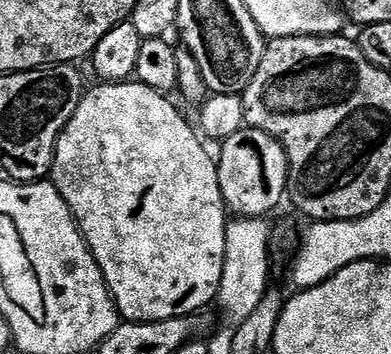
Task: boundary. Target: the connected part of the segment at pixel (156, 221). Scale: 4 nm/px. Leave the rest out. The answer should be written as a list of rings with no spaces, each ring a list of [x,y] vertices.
[[[130,20],[119,22],[98,44],[93,48],[90,55],[92,70],[104,82],[120,82],[117,86],[96,86],[85,93],[84,99],[78,104],[70,124],[66,124],[64,131],[60,133],[60,139],[56,145],[56,155],[52,161],[51,181],[58,188],[62,200],[70,208],[70,212],[76,217],[76,224],[80,233],[84,236],[84,242],[92,251],[94,260],[100,265],[102,276],[108,285],[113,300],[116,302],[116,309],[120,312],[121,319],[129,322],[165,322],[181,318],[187,314],[199,314],[208,305],[216,302],[216,293],[222,284],[222,264],[226,252],[226,228],[230,221],[226,213],[222,188],[218,184],[218,172],[216,162],[204,151],[205,143],[201,135],[176,111],[176,106],[171,102],[171,97],[165,96],[161,91],[144,86],[131,79],[138,68],[138,51],[142,49],[145,39],[138,36],[138,28]]]

